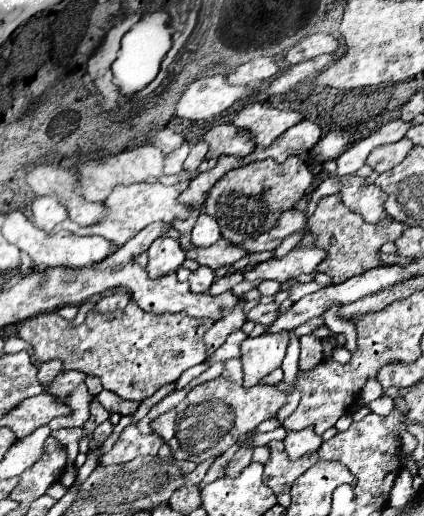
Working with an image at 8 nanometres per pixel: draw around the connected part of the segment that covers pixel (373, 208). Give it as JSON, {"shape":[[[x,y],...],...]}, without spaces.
{"shape":[[[343,177],[341,179],[341,199],[343,203],[359,213],[367,223],[379,223],[381,219],[387,217],[383,203],[387,195],[375,187],[375,185],[365,185],[363,177]]]}

